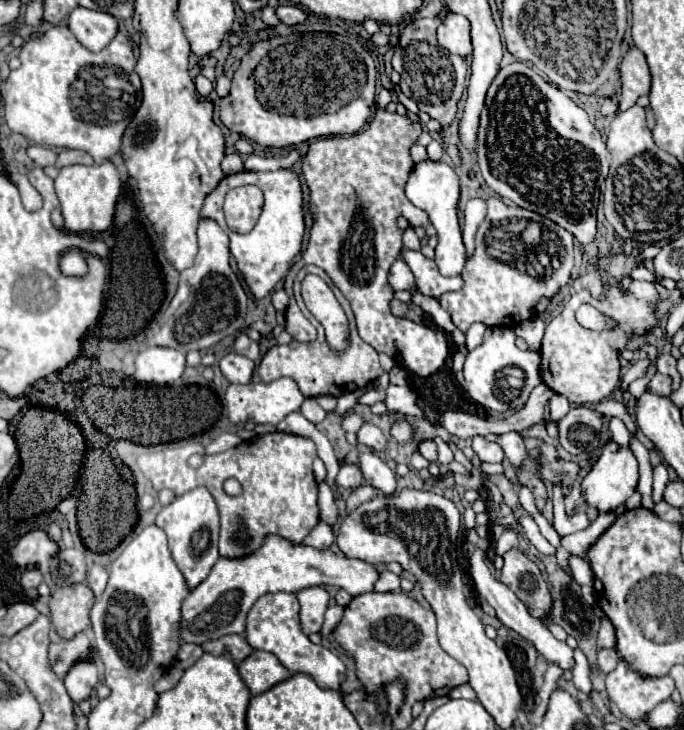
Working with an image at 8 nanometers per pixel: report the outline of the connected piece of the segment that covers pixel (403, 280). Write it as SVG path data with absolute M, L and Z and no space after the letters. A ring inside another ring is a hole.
M396 259L390 267L390 273L388 273L388 283L392 285L394 291L402 291L402 289L410 289L414 287L414 275L410 271L410 267L402 261L402 259Z

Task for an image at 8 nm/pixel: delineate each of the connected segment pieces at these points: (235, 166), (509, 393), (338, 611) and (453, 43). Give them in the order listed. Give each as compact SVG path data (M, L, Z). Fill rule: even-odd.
M230 153L224 157L222 161L222 171L224 175L232 175L232 173L240 173L244 169L244 163L242 163L242 157L238 153Z
M488 327L484 341L480 347L476 347L474 351L470 351L466 355L466 363L464 363L464 379L466 385L464 389L468 391L468 395L480 403L482 407L494 409L498 413L512 413L518 411L522 407L524 401L528 401L530 391L542 383L540 379L540 355L532 353L532 351L520 351L514 345L514 329L512 327ZM514 365L518 369L524 371L524 387L520 391L512 391L502 375L502 369Z
M330 605L330 607L328 607L328 611L326 611L326 615L324 615L324 625L322 625L322 629L320 629L320 635L322 635L322 637L328 637L328 635L332 633L332 629L340 623L342 613L344 613L344 609L342 609L340 605Z
M448 13L438 27L438 43L454 55L468 57L472 53L468 19L458 13Z

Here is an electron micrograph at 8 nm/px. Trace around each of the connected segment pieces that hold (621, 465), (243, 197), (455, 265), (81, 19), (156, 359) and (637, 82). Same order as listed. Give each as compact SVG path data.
M608 443L600 455L600 459L594 463L592 471L582 481L582 497L584 501L594 507L598 513L610 513L618 509L634 491L638 483L638 461L630 449L620 449L616 443Z
M244 185L228 191L224 201L226 223L236 233L248 233L256 225L262 211L262 191L252 185Z
M420 161L414 165L408 183L406 183L406 197L420 209L424 209L430 217L430 223L438 231L438 245L436 245L436 265L442 275L452 277L460 275L466 263L466 249L462 243L462 233L458 225L458 175L454 169L442 161Z
M76 7L68 17L68 27L74 37L88 51L102 51L118 33L118 23L112 15L102 11L92 11L84 7Z
M150 347L136 357L136 371L132 377L138 383L176 385L186 367L186 355L168 347Z
M632 47L620 63L620 81L622 81L622 99L620 111L636 105L638 97L650 93L650 69L642 51Z

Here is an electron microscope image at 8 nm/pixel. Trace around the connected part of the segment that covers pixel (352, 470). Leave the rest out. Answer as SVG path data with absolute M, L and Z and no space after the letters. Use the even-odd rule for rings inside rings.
M342 465L340 467L340 473L336 475L336 483L340 487L346 487L346 489L356 489L364 483L364 477L362 477L362 471L358 465Z

